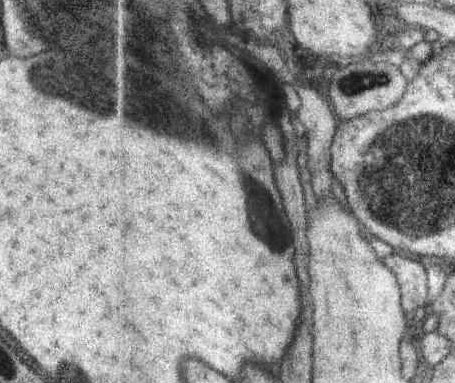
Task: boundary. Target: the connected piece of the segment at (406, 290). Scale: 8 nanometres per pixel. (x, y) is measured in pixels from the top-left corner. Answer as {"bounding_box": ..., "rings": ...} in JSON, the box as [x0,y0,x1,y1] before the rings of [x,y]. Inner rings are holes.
{"bounding_box":[385,256,431,310],"rings":[[[389,256],[385,260],[397,274],[401,282],[403,294],[405,294],[405,310],[417,310],[431,301],[429,293],[429,276],[427,268],[413,258],[407,256]]]}

